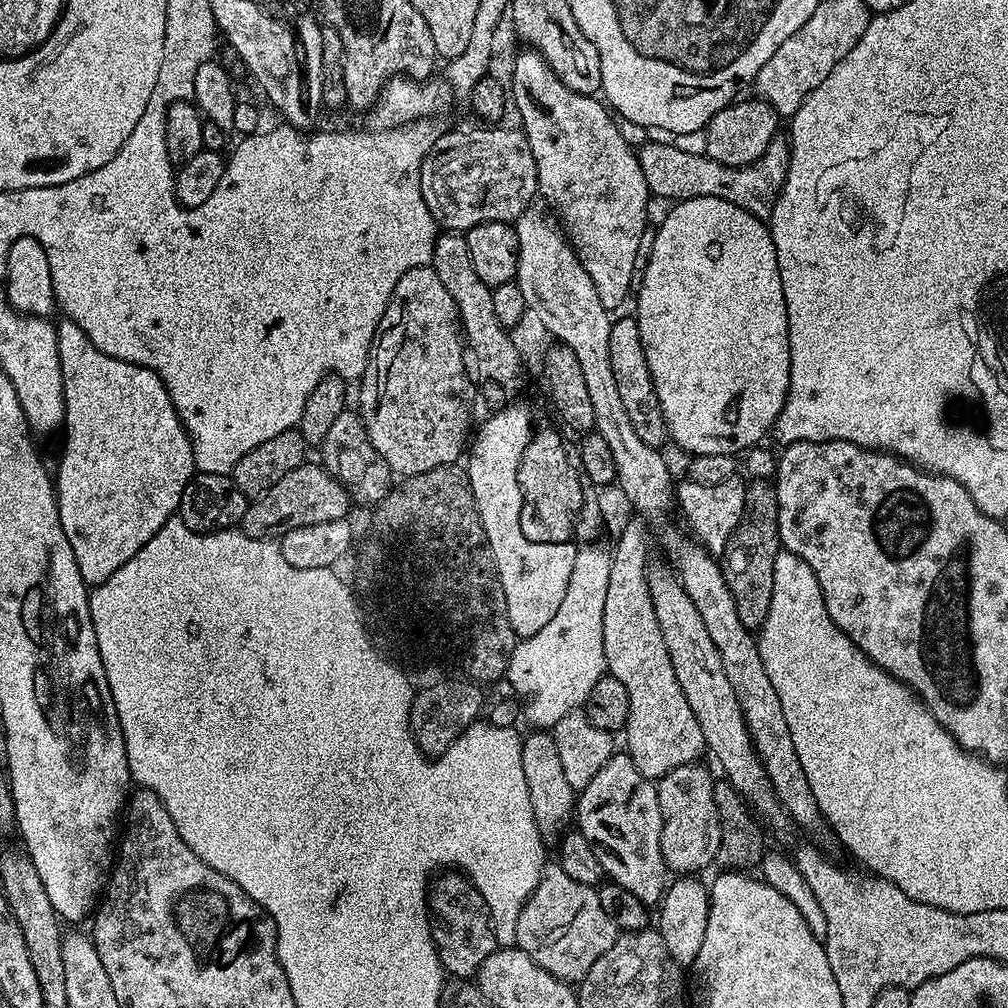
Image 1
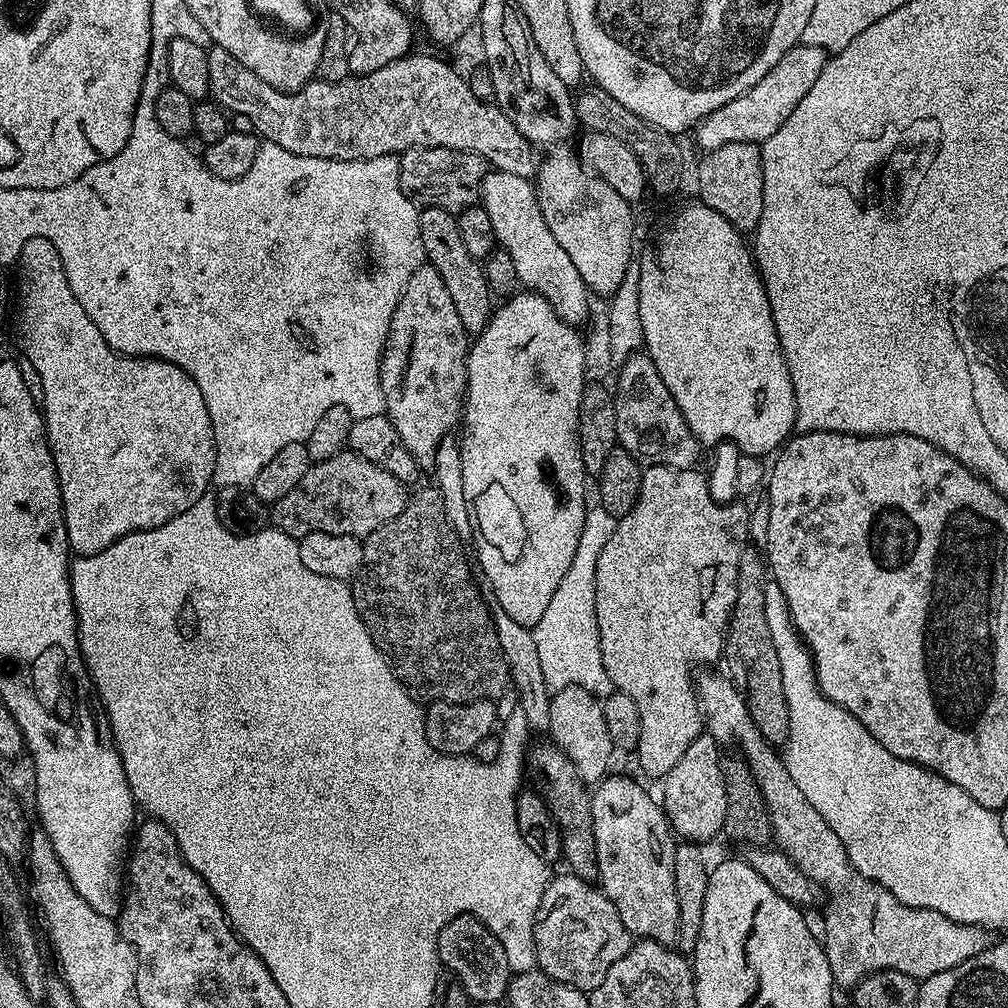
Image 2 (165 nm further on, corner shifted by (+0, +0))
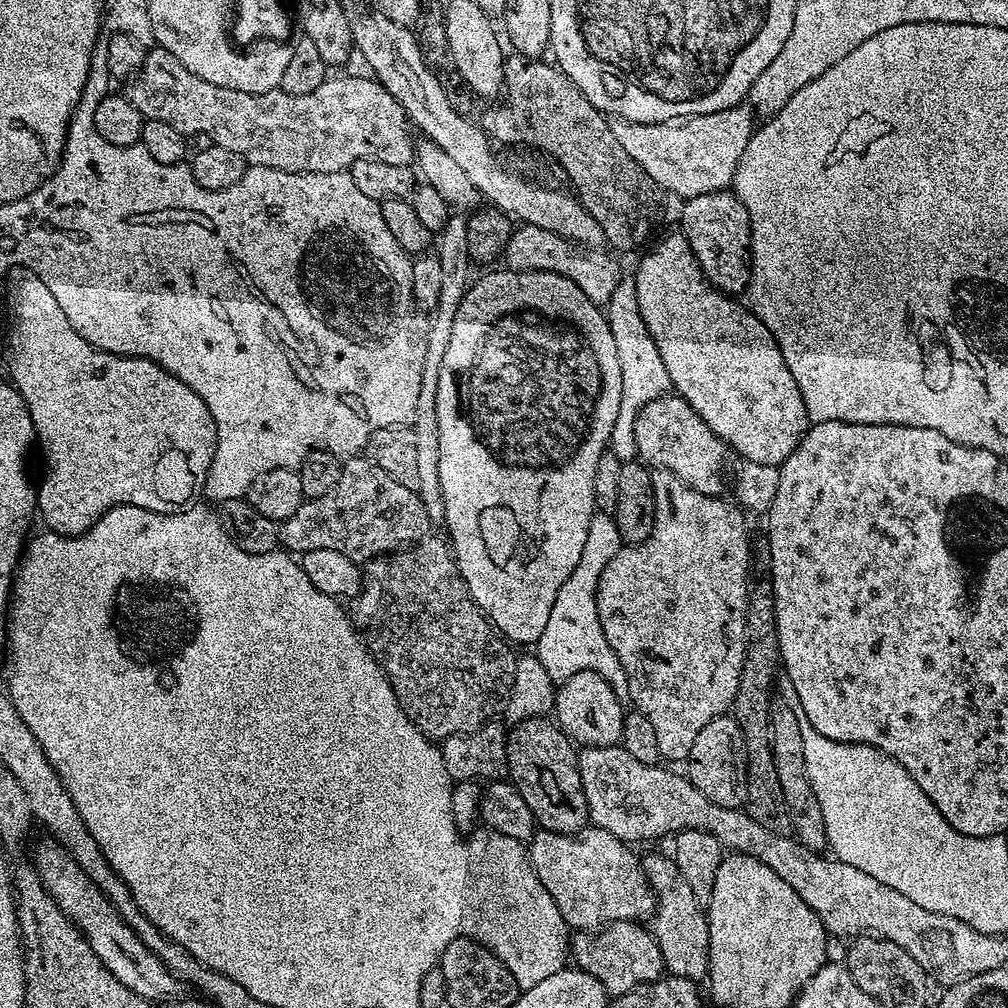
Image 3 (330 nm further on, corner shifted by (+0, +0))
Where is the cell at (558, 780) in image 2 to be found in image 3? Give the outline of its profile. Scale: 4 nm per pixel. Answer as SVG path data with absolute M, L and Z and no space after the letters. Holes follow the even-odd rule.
M543 717L526 719L509 731L506 776L541 829L574 835L589 823L585 794L580 792L577 751L559 725L547 720Z

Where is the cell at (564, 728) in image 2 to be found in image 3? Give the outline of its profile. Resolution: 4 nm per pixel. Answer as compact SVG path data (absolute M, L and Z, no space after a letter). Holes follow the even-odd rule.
M579 672L559 685L554 701L554 720L577 745L590 748L619 745L625 715L625 705L596 672Z

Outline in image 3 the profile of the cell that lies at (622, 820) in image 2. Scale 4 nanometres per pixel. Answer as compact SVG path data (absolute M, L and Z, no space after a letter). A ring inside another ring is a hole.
M644 856L643 867L652 893L655 912L651 917L650 932L661 950L664 967L671 975L700 982L708 974L708 918L701 901L676 867L676 861L664 856Z

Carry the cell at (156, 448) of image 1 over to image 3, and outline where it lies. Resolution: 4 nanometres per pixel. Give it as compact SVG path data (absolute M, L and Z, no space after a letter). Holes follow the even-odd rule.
M17 266L7 273L8 279L8 308L14 316L12 333L8 336L8 344L12 347L12 357L8 360L8 368L12 371L11 383L15 384L20 397L26 402L28 413L32 419L32 430L38 441L38 448L44 451L44 460L48 463L49 472L44 481L38 484L38 512L49 529L62 536L78 536L93 528L103 518L117 500L133 500L136 504L148 507L174 509L180 507L181 502L194 497L195 491L204 486L212 459L216 453L216 423L202 398L190 390L174 374L170 374L160 364L153 360L141 360L135 356L115 356L113 352L101 352L89 340L82 338L62 310L56 297L53 285L35 267Z

